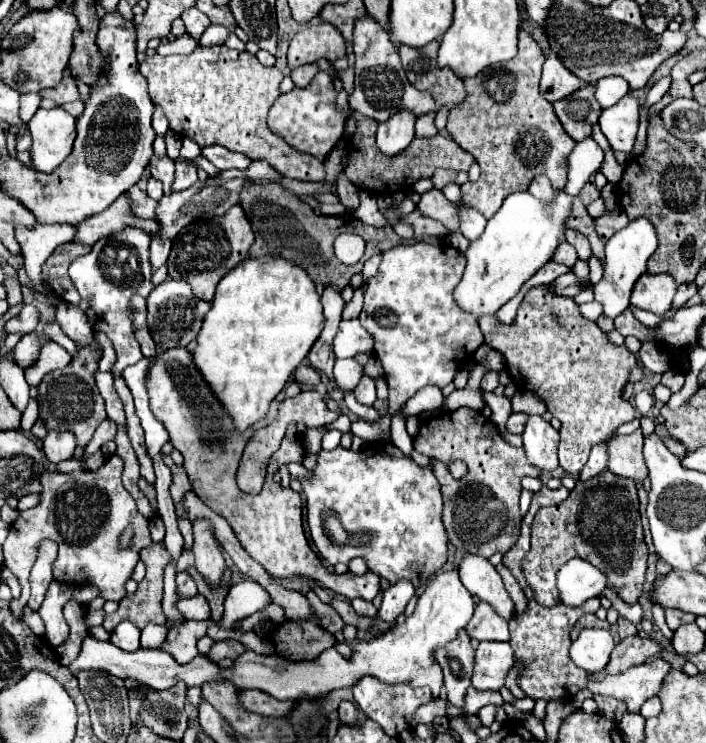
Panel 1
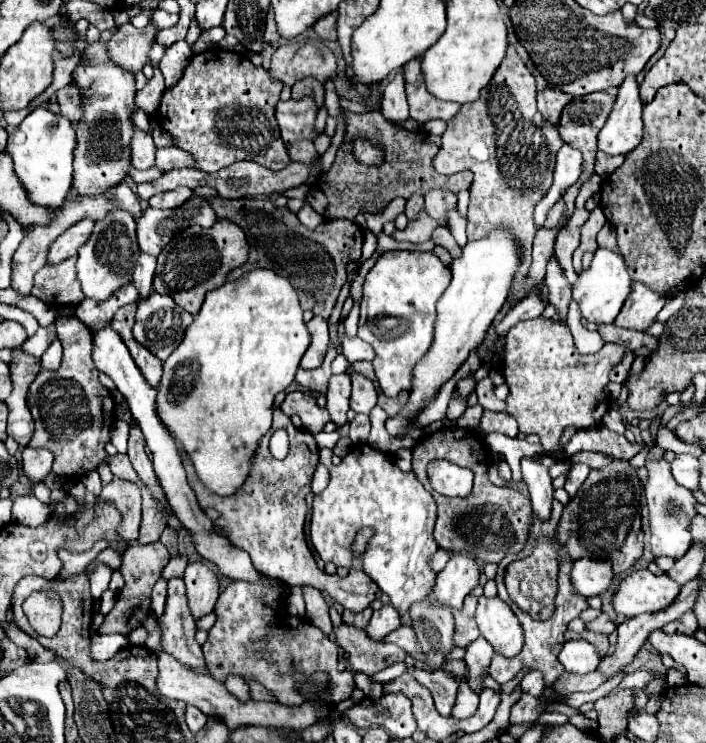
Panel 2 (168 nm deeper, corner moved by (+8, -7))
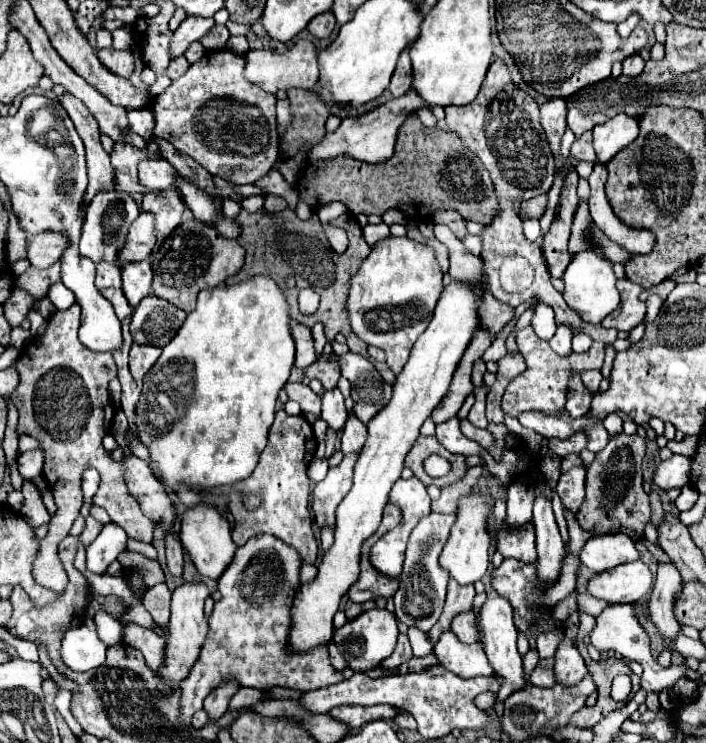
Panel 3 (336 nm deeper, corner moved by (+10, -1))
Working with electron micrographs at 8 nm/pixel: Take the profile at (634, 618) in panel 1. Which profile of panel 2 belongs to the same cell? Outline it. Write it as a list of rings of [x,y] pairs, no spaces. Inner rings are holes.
[[[602,613],[598,619],[594,619],[594,621],[586,623],[586,627],[588,627],[588,631],[602,633],[602,635],[610,635],[610,633],[614,633],[614,631],[616,631],[614,621],[612,621],[612,619],[610,619],[606,613]]]

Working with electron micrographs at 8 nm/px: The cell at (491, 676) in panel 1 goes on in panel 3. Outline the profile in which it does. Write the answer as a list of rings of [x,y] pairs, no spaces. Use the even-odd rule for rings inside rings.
[[[464,611],[458,613],[452,619],[452,631],[456,633],[456,637],[462,643],[476,643],[478,641],[478,633],[476,633],[476,613],[474,611]]]

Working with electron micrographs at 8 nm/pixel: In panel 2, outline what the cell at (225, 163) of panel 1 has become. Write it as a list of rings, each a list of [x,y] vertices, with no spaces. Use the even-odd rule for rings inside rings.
[[[166,147],[156,151],[156,167],[164,171],[194,167],[194,157],[180,147]]]

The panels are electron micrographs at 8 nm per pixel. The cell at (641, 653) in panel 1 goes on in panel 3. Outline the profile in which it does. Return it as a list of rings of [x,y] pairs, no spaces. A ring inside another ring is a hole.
[[[540,659],[538,667],[530,673],[530,683],[536,687],[552,687],[556,683],[552,675],[552,665],[554,659]]]

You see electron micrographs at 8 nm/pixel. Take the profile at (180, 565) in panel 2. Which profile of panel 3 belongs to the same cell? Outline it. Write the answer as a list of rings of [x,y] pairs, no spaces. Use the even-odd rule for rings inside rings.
[[[130,551],[120,553],[118,561],[120,561],[122,565],[134,565],[134,567],[138,567],[138,569],[144,573],[144,581],[146,581],[148,587],[152,587],[152,585],[156,585],[156,583],[164,583],[164,571],[160,569],[158,561],[150,561],[150,559],[146,559],[144,555],[140,555],[140,553],[130,553]]]

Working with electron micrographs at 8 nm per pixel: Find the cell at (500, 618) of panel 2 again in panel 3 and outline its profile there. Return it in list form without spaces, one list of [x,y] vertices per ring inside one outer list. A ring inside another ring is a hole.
[[[494,597],[488,599],[482,609],[480,609],[480,627],[482,627],[482,639],[484,639],[484,651],[488,657],[490,667],[494,669],[494,675],[502,677],[502,687],[498,691],[498,700],[504,701],[508,699],[512,693],[520,691],[526,687],[524,681],[524,669],[522,669],[522,657],[516,649],[516,637],[518,637],[518,629],[514,625],[512,619],[512,607],[506,599],[502,597]]]

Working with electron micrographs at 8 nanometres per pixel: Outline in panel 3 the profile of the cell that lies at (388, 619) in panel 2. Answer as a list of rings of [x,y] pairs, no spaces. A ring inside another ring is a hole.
[[[378,607],[372,611],[360,613],[356,619],[348,621],[344,627],[336,629],[336,633],[334,633],[334,643],[336,643],[338,651],[344,655],[348,667],[354,671],[376,669],[386,657],[390,657],[390,653],[396,647],[396,639],[398,639],[396,617],[390,611],[378,609]]]

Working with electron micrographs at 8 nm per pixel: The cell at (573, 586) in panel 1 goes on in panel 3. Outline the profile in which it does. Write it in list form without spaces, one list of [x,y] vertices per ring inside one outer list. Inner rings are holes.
[[[598,535],[592,537],[582,553],[580,563],[590,567],[594,573],[612,569],[614,565],[638,561],[638,551],[628,535]]]

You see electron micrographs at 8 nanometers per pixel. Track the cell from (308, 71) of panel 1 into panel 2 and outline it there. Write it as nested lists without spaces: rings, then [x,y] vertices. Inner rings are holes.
[[[304,77],[292,87],[292,99],[302,99],[302,97],[314,97],[318,107],[324,103],[324,85],[316,81],[314,77]]]

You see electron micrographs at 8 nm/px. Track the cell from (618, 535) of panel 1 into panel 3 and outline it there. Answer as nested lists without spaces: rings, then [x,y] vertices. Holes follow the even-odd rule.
[[[618,433],[610,437],[608,445],[596,453],[592,465],[586,467],[586,497],[578,513],[578,523],[582,529],[606,535],[616,533],[618,527],[634,529],[636,533],[644,533],[644,525],[650,519],[648,495],[642,489],[642,459],[646,455],[646,441],[640,435]]]

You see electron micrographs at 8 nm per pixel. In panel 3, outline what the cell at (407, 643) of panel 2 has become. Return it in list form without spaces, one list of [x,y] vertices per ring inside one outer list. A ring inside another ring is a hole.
[[[450,579],[448,581],[448,595],[446,595],[444,611],[440,615],[440,621],[436,623],[436,629],[440,629],[440,631],[450,629],[450,621],[452,621],[454,615],[472,609],[474,595],[476,595],[474,585],[458,585],[454,579]]]

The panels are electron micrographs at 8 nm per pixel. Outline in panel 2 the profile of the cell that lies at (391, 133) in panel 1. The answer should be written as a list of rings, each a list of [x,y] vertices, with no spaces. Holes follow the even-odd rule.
[[[398,69],[396,77],[386,85],[384,89],[384,99],[380,103],[380,111],[384,115],[386,121],[390,121],[392,125],[402,125],[404,121],[408,121],[408,103],[406,103],[406,93],[404,93],[404,77],[402,77],[402,69]]]

